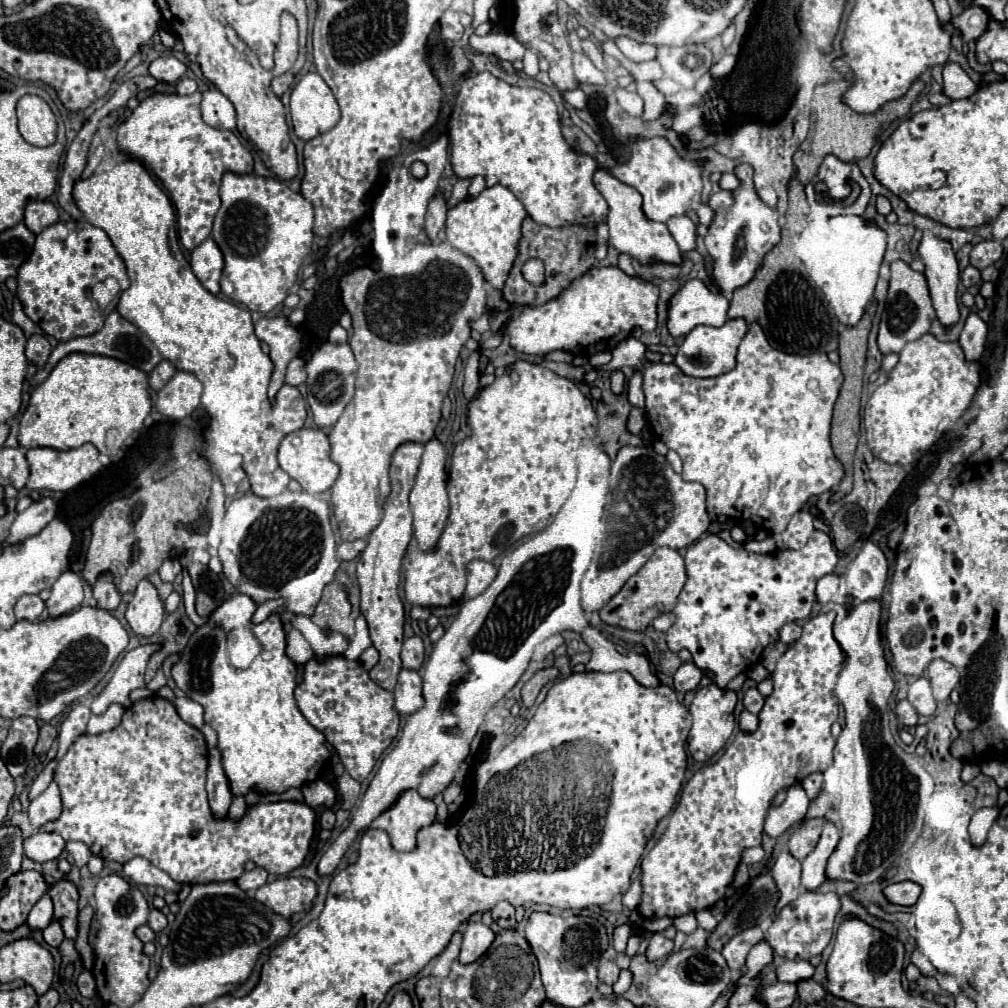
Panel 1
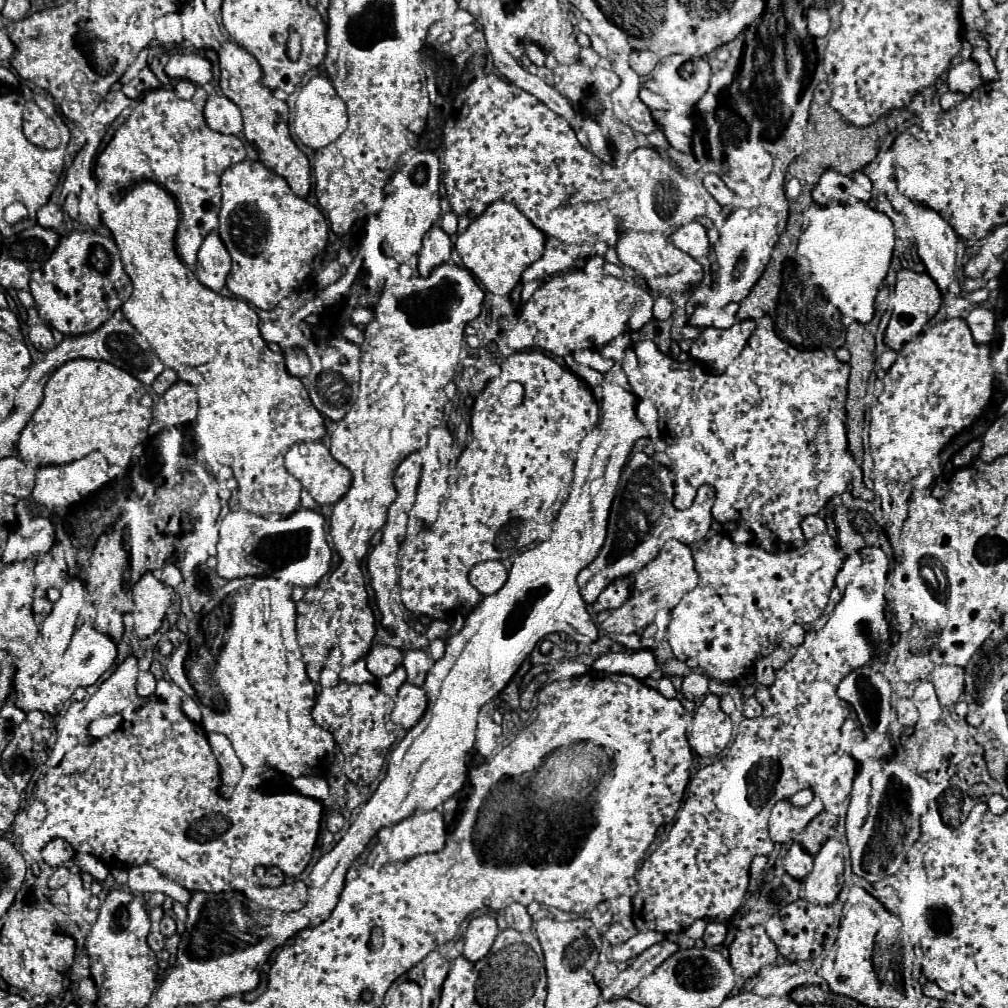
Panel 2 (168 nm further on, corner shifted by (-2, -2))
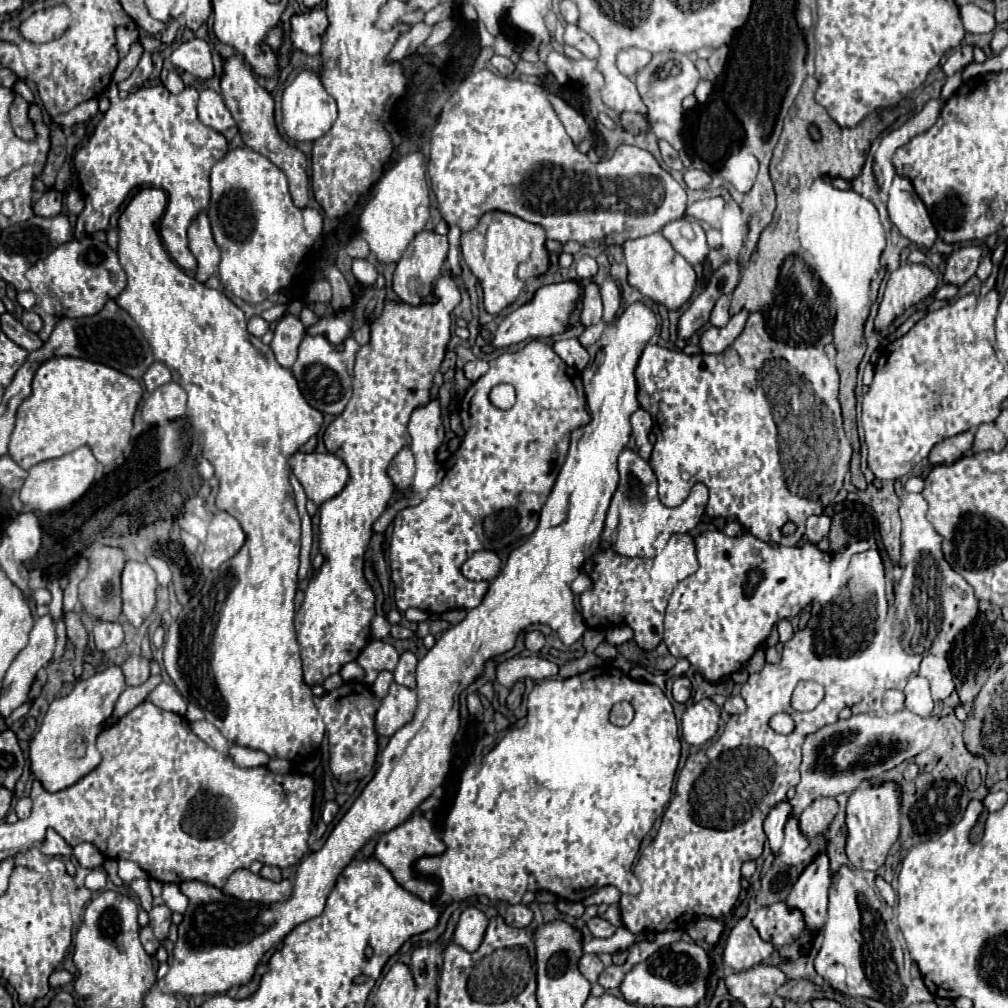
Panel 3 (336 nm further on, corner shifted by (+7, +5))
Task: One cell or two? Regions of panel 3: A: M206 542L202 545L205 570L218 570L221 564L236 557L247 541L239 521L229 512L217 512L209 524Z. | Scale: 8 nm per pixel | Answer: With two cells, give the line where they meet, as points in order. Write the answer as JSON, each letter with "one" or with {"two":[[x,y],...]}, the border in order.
{"A":"one"}

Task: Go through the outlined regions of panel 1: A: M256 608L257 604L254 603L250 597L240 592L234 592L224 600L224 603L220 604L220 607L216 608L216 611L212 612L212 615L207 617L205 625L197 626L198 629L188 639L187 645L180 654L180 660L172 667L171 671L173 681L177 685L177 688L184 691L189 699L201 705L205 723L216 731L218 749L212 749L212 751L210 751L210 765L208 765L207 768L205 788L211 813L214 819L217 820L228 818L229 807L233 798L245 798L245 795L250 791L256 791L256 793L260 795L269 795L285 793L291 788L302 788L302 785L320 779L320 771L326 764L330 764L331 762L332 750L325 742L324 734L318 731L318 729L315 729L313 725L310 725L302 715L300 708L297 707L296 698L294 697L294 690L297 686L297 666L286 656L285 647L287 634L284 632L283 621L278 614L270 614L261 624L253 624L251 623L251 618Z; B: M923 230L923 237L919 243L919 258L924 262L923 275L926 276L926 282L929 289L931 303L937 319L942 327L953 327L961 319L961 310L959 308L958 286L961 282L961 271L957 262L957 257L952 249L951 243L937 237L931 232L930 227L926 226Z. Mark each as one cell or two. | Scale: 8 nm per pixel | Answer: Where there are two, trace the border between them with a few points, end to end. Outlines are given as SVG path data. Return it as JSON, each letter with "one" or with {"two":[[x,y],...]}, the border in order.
{"A":{"two":[[218,749],[219,763],[227,778],[233,797]]},"B":"one"}

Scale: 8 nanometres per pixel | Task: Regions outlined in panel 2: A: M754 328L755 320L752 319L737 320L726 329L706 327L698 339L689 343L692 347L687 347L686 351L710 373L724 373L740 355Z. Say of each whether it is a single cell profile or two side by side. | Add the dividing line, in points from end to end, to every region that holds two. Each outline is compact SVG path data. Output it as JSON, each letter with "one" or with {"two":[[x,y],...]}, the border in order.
{"A":"one"}

